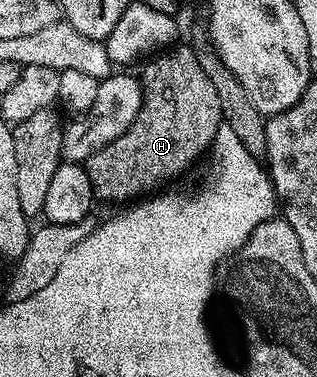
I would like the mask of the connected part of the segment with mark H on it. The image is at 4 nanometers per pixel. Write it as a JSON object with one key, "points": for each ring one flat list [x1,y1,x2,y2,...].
{"points":[[174,45,150,57,144,63,146,66,141,91,141,111,137,113,127,132,123,132,123,136,111,140,107,148,95,152,89,157,88,162,84,163,85,171,89,173,93,185,94,195,100,201,102,198,105,202,128,203,130,200,152,195,156,191,153,190,156,186,161,186,164,182,171,181,176,174,183,173,204,150,206,153,212,147,217,130,223,124,219,96,215,96,215,87,211,80,207,80,207,72,203,72,199,60,195,60,192,45,181,45]]}

